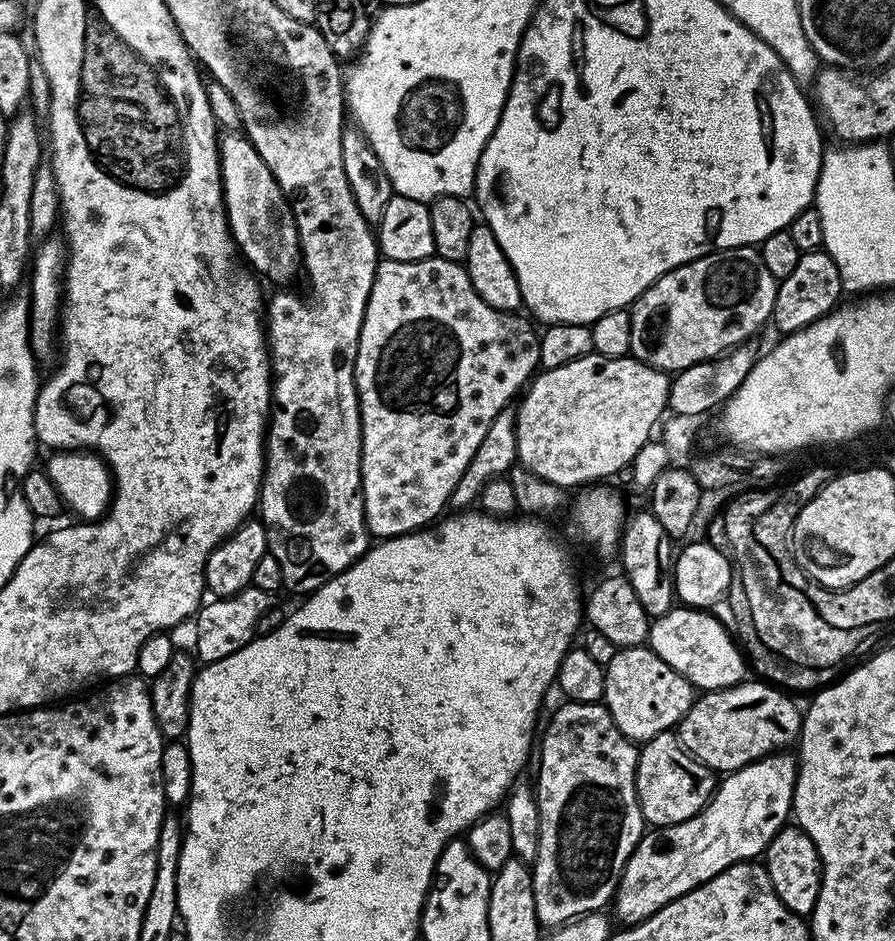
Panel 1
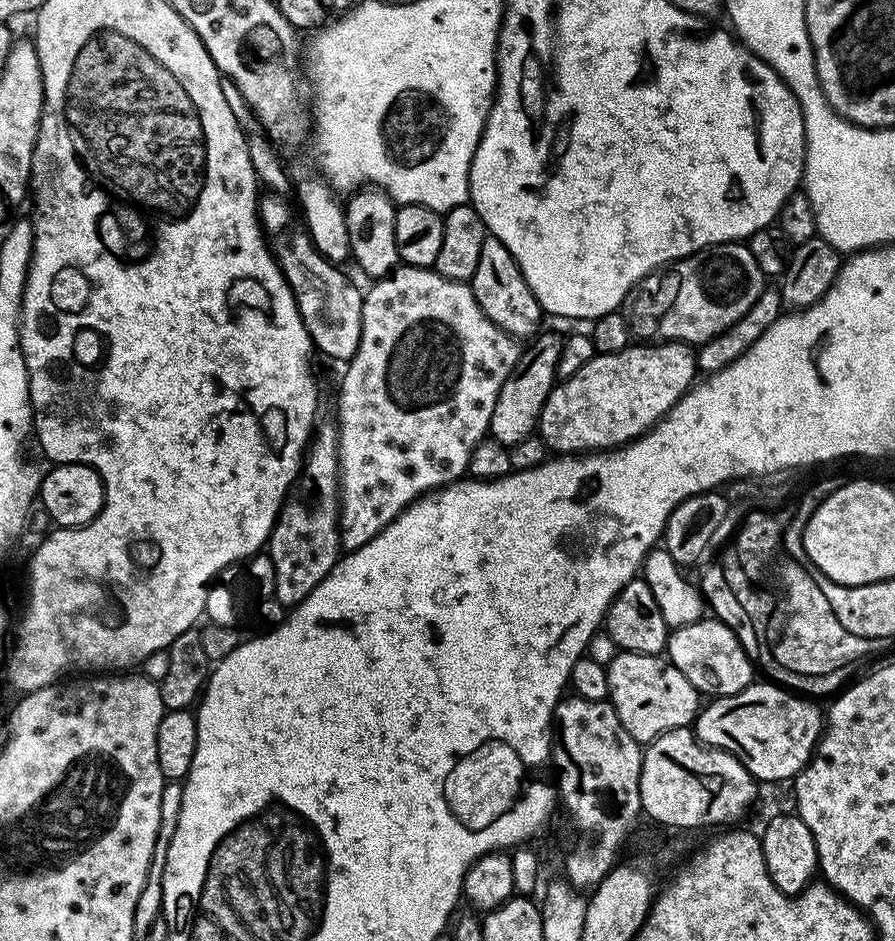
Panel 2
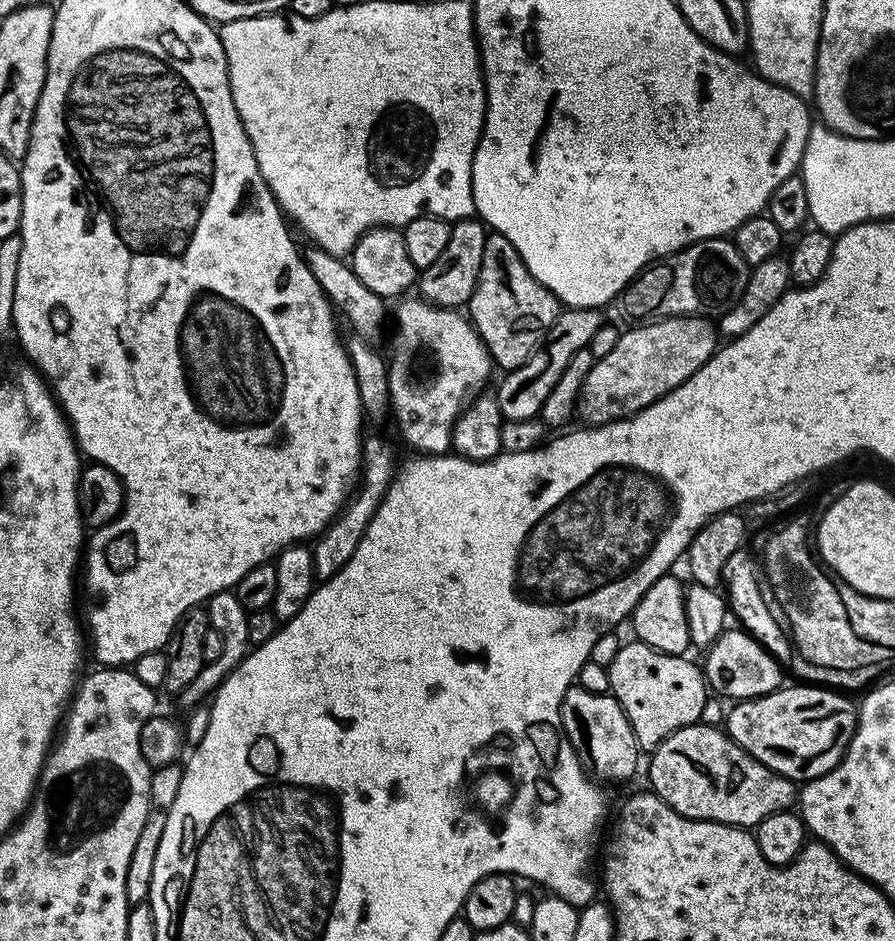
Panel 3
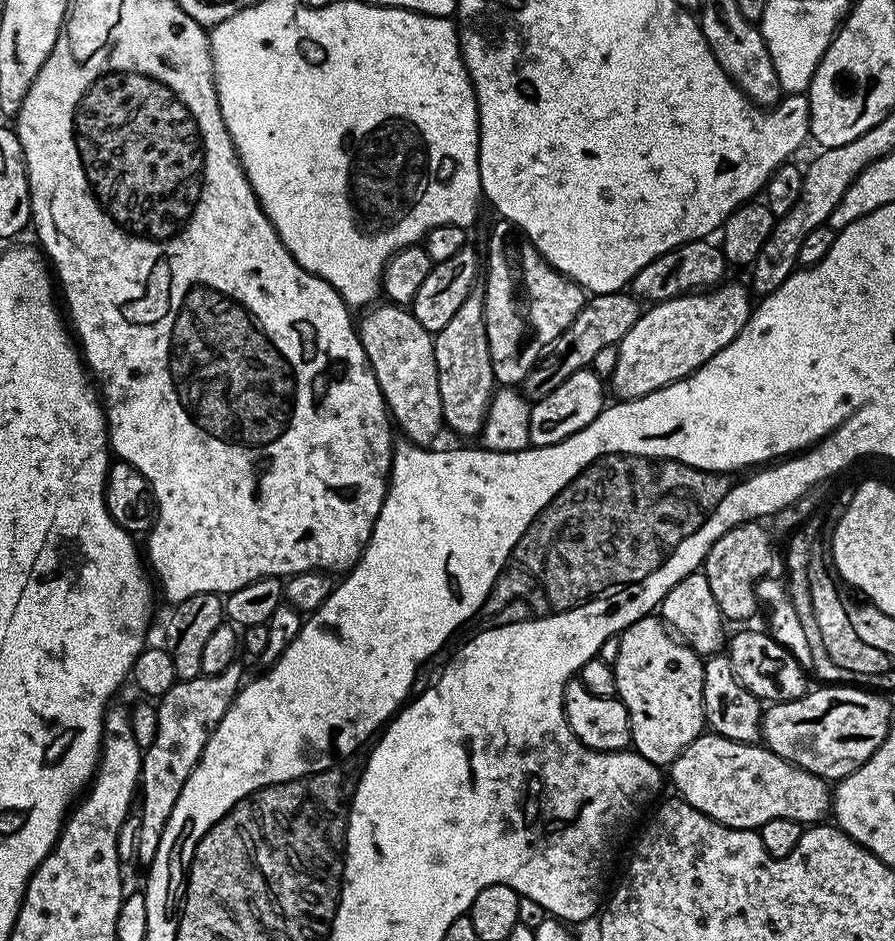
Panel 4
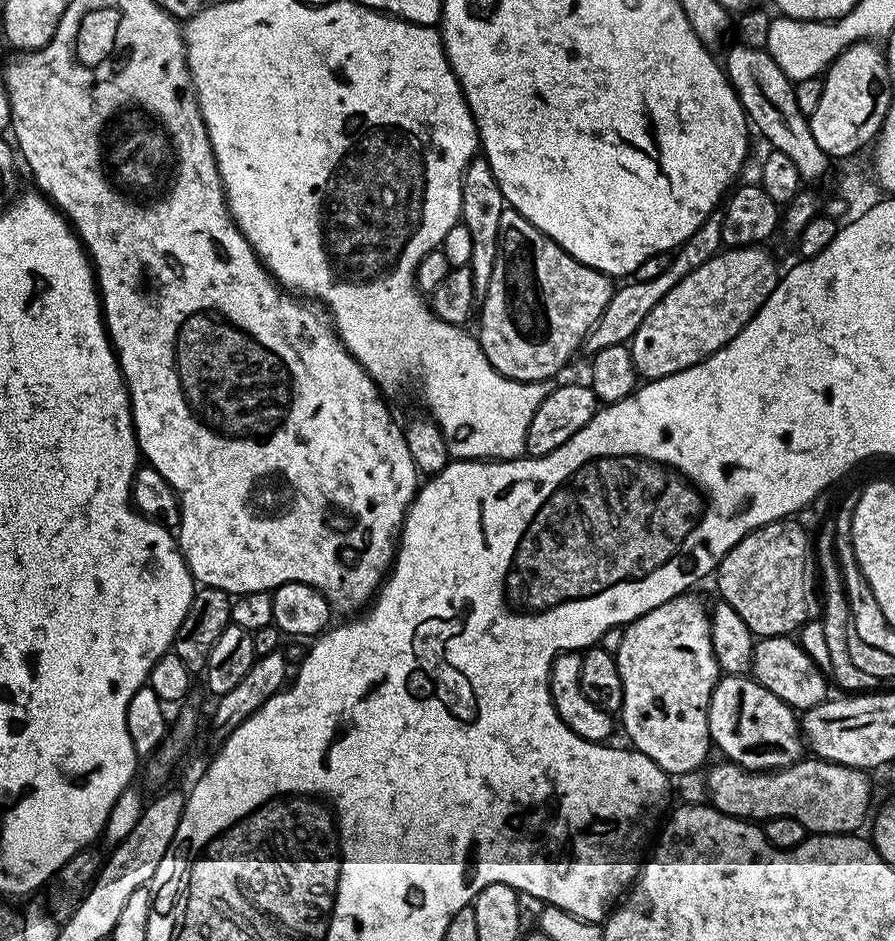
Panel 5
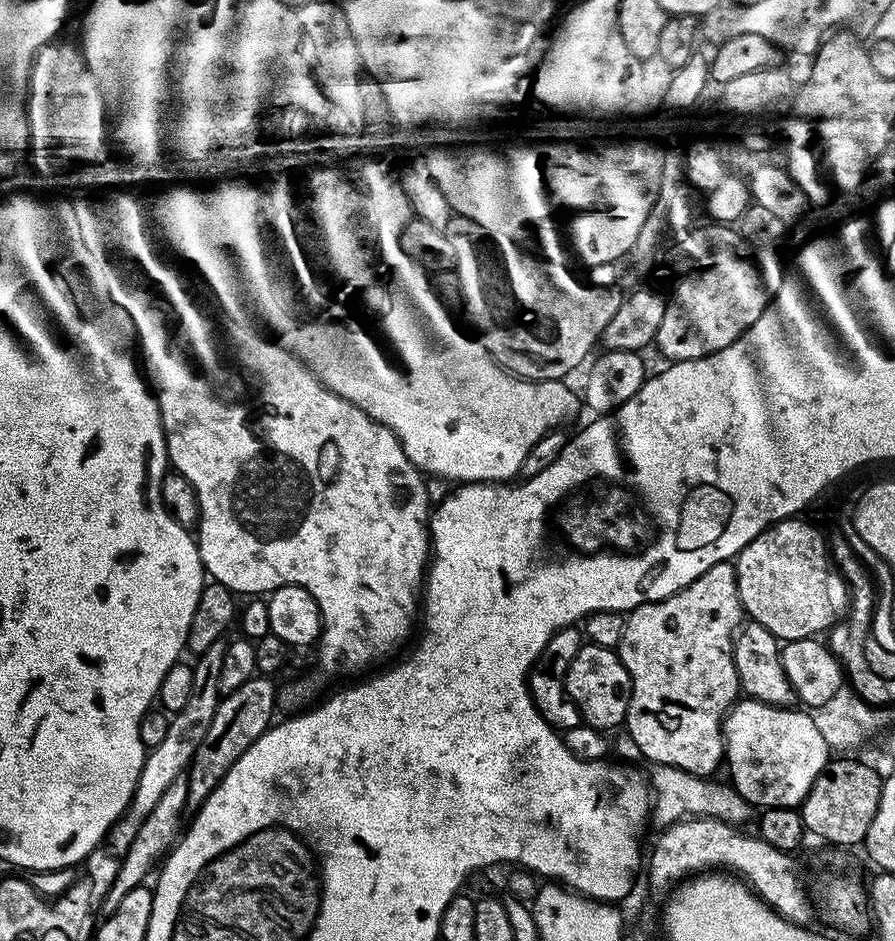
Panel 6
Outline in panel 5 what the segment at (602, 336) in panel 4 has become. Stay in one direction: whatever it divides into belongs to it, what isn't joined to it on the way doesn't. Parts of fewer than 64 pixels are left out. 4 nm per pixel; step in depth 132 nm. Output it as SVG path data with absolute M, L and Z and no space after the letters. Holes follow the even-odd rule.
M713 214L702 222L698 230L694 230L694 234L686 243L681 244L671 253L670 259L665 263L662 274L658 274L658 278L633 279L631 282L621 283L624 285L621 288L619 285L613 291L602 318L598 318L598 322L589 330L588 337L584 339L583 351L595 354L598 350L606 350L606 346L628 344L632 335L638 330L638 326L642 326L646 314L650 314L650 310L654 310L654 306L658 306L658 302L662 302L662 298L666 298L666 294L670 294L670 290L674 290L674 286L678 286L678 282L682 282L686 274L698 270L702 262L710 262L710 258L714 258L721 248L722 218L719 214Z

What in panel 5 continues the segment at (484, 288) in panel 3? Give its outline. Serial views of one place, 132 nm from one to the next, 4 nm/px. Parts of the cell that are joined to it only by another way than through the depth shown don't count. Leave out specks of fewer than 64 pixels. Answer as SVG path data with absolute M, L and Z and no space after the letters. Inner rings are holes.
M511 206L505 207L502 219L498 222L498 258L494 258L494 274L490 274L490 286L488 287L487 294L482 298L484 309L480 312L480 332L478 331L480 345L490 362L490 366L494 366L494 370L498 370L508 380L551 381L555 377L556 372L566 366L581 351L584 339L588 337L589 330L595 326L598 318L602 318L613 291L613 277L607 276L604 272L594 270L582 262L578 262L565 248L558 247L542 230L535 228L521 212L517 212Z

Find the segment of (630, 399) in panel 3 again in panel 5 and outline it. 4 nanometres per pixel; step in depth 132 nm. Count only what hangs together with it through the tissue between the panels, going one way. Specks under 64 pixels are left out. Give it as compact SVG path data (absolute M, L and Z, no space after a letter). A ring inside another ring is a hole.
M767 247L729 248L686 274L632 335L630 347L637 377L645 381L678 374L722 350L748 325L776 289L778 271Z

